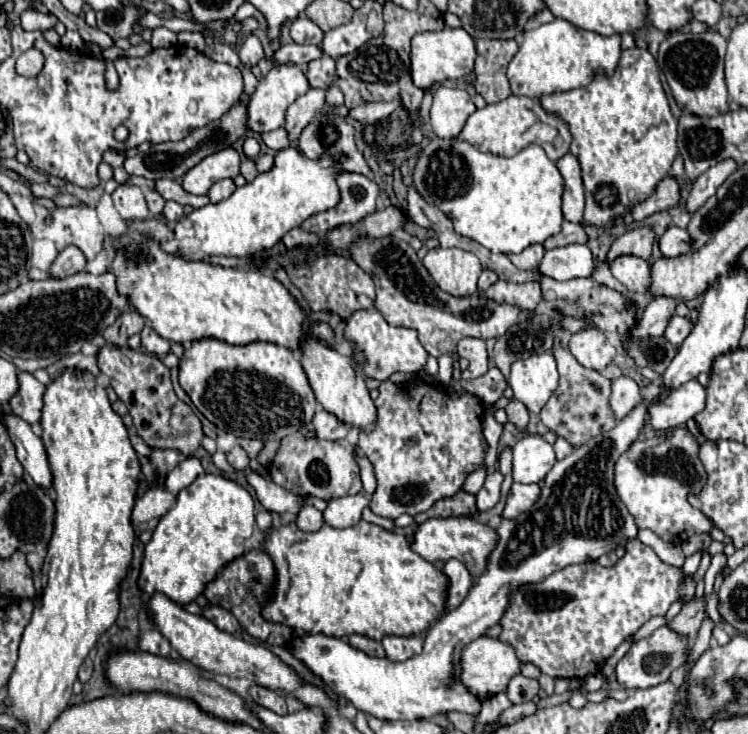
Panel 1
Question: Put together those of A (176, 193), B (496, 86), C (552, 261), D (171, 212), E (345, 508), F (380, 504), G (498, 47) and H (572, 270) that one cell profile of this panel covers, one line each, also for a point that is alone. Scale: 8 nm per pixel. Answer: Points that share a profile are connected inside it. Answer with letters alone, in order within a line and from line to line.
A
B G
C H
D
E
F

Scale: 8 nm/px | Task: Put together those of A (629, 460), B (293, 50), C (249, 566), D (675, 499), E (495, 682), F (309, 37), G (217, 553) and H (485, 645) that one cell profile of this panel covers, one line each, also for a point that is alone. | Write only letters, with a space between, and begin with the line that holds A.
A D
B
C
E H
F
G

